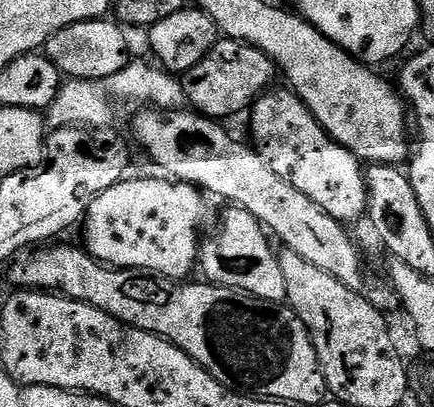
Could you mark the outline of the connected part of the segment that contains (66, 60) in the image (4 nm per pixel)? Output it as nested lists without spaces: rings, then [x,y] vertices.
[[[86,20],[65,26],[65,30],[57,30],[57,34],[47,39],[45,55],[60,74],[73,80],[104,80],[117,74],[129,62],[129,56],[124,25],[112,20]]]

